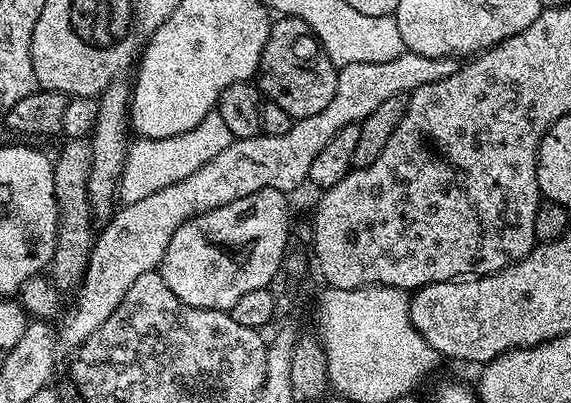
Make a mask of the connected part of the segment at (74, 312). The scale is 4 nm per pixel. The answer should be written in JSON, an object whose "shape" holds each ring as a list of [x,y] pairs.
{"shape":[[[406,50],[397,58],[389,58],[389,62],[353,62],[342,65],[337,72],[337,90],[333,90],[333,98],[329,98],[325,110],[309,114],[309,118],[304,120],[294,121],[285,134],[260,134],[244,140],[232,139],[231,144],[225,146],[217,158],[213,158],[213,162],[207,162],[201,166],[201,170],[189,174],[189,178],[181,178],[181,182],[165,186],[165,190],[157,190],[157,194],[149,194],[149,198],[141,198],[141,202],[122,205],[100,227],[103,229],[98,229],[83,281],[73,296],[75,305],[62,313],[60,338],[71,350],[75,350],[97,330],[101,330],[109,314],[121,306],[121,298],[125,298],[129,286],[133,286],[141,274],[154,272],[162,264],[169,238],[173,238],[177,226],[201,212],[211,212],[217,206],[229,206],[229,202],[237,202],[237,198],[257,194],[257,190],[272,188],[291,194],[294,188],[308,183],[307,175],[309,166],[313,166],[313,158],[321,154],[325,142],[329,142],[337,130],[358,124],[373,114],[381,102],[389,102],[389,98],[394,96],[406,97],[429,82],[449,78],[449,74],[456,70],[456,57],[425,58]]]}

